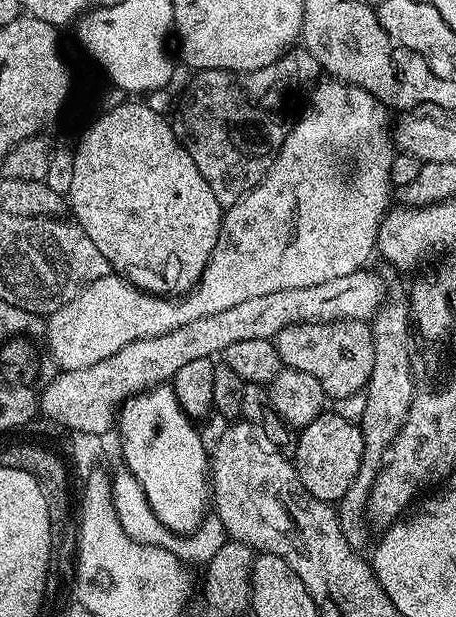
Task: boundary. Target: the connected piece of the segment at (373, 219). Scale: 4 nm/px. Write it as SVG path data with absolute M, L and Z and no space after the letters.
M328 83L316 85L305 117L301 121L298 119L292 125L293 129L290 127L286 131L283 146L277 151L277 157L264 180L243 199L224 209L215 250L191 291L180 298L154 296L135 287L124 276L110 274L91 282L91 286L71 298L71 302L59 306L59 310L49 315L45 342L54 365L60 371L95 366L95 362L111 358L111 354L123 350L123 346L131 342L161 336L199 318L217 314L219 310L228 310L239 302L247 302L247 298L259 298L263 294L292 288L319 286L323 282L331 282L331 278L343 278L352 272L362 271L368 265L365 263L369 255L374 255L381 220L391 204L389 175L395 145L391 120L389 124L390 113L367 90L353 84Z

